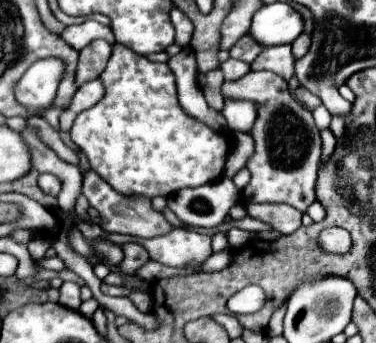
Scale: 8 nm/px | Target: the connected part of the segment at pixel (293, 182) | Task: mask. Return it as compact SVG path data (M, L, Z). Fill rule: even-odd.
M250 71L238 81L224 81L222 95L228 99L250 99L260 105L258 119L252 129L252 137L256 141L256 155L248 161L248 171L252 173L250 183L242 189L242 199L246 203L286 203L300 211L306 211L310 203L316 201L314 185L320 167L320 131L314 125L314 117L306 111L294 95L288 91L288 81L280 79L280 75L272 71Z

